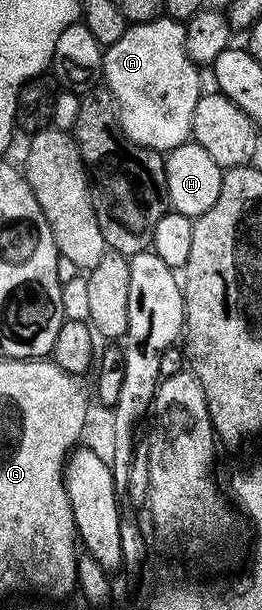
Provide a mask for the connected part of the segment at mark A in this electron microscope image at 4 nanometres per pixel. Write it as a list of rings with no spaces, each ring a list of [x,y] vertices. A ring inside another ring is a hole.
[[[160,16],[151,22],[128,25],[125,36],[121,36],[117,44],[106,47],[103,52],[103,82],[113,92],[115,102],[119,105],[119,119],[125,136],[129,136],[129,140],[133,140],[138,146],[150,150],[170,152],[191,138],[193,112],[201,97],[199,74],[200,67],[187,55],[184,23],[174,22],[166,16]]]

